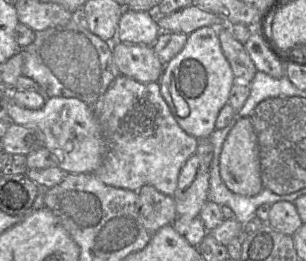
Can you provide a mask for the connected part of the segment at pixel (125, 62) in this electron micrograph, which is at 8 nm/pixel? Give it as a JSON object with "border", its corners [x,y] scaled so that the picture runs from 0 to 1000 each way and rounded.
{"border":[[[369,161],[366,211],[392,287],[464,318],[520,314],[539,257],[490,172]]]}

